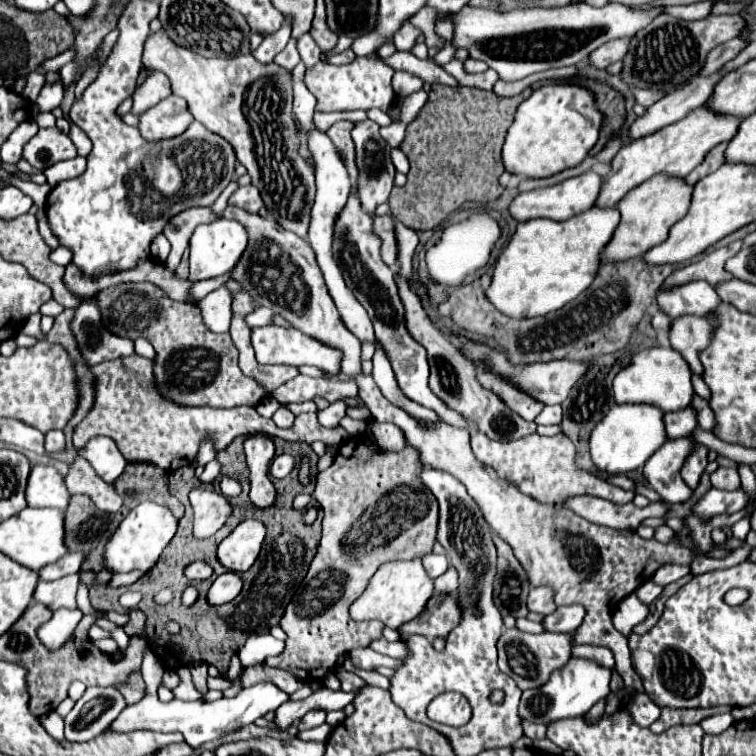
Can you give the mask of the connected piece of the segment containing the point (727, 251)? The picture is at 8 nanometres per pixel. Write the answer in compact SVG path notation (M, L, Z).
M742 240L732 242L730 246L724 248L716 248L712 252L708 252L704 258L700 258L696 264L684 266L680 270L676 270L670 278L666 278L662 288L672 288L672 286L680 286L680 284L688 284L692 280L706 280L712 286L722 282L722 280L730 280L732 274L726 272L724 264L728 258L732 258L742 246Z

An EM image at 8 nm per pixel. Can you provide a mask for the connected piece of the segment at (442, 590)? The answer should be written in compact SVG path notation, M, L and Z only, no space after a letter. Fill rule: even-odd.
M450 566L446 574L442 574L440 578L434 580L434 584L436 584L436 594L438 596L450 596L450 594L454 594L456 588L458 588L458 574L456 574L456 570Z

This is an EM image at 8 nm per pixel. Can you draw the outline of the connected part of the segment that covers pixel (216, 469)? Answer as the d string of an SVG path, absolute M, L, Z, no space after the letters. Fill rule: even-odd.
M214 459L204 467L204 471L199 477L199 479L203 483L211 483L220 474L220 470L221 470L220 463L216 459Z

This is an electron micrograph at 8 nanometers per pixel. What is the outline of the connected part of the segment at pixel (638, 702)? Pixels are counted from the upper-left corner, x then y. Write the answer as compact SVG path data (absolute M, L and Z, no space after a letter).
M634 694L626 708L632 712L634 722L644 728L648 728L652 722L656 722L658 714L660 714L660 708L646 694Z

